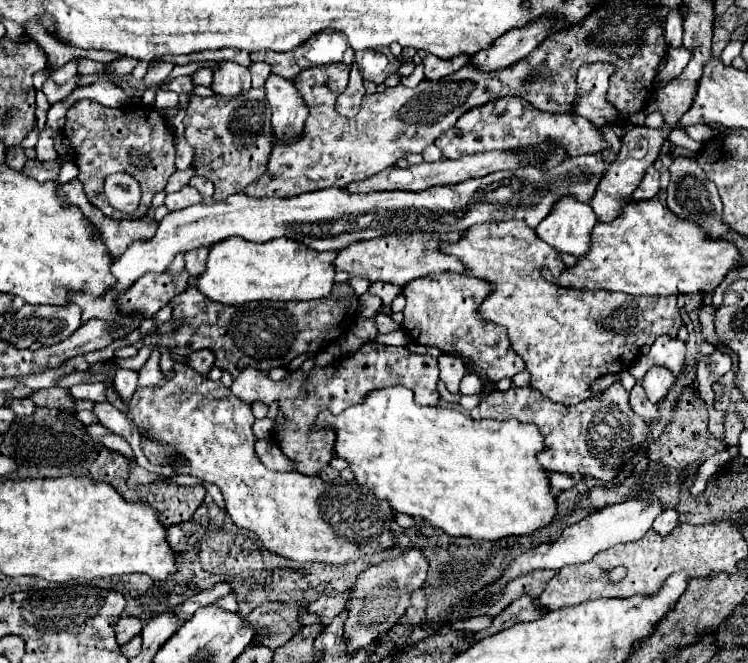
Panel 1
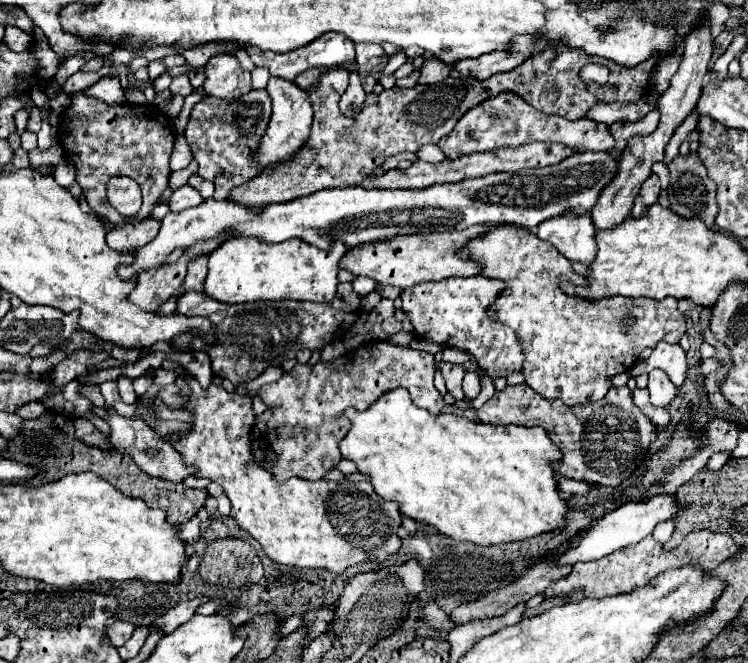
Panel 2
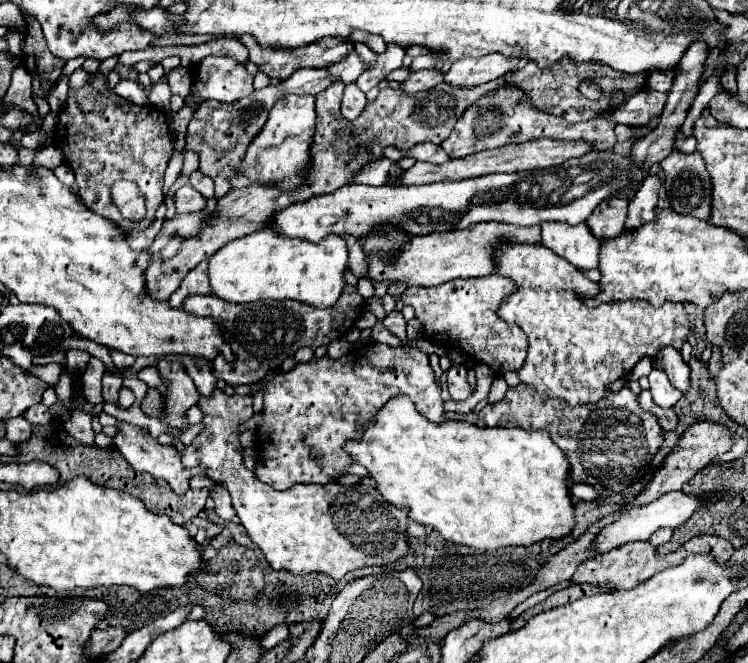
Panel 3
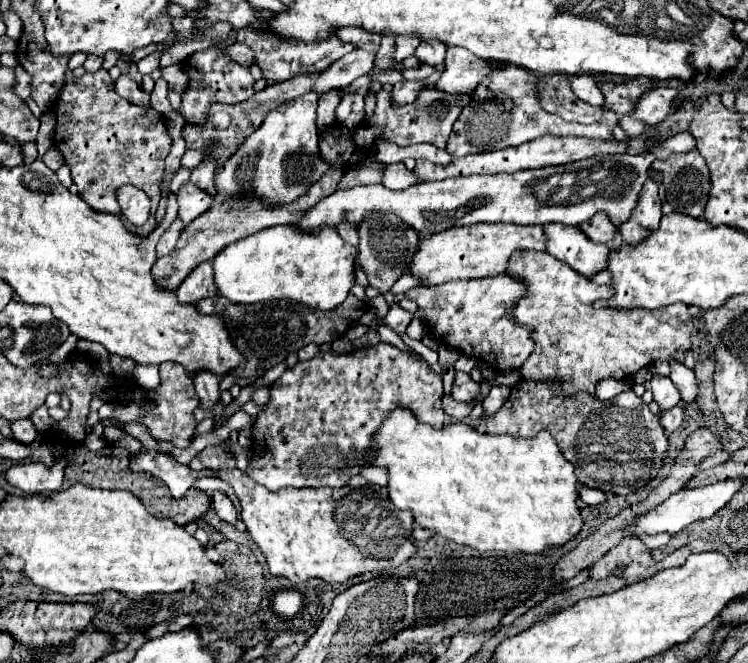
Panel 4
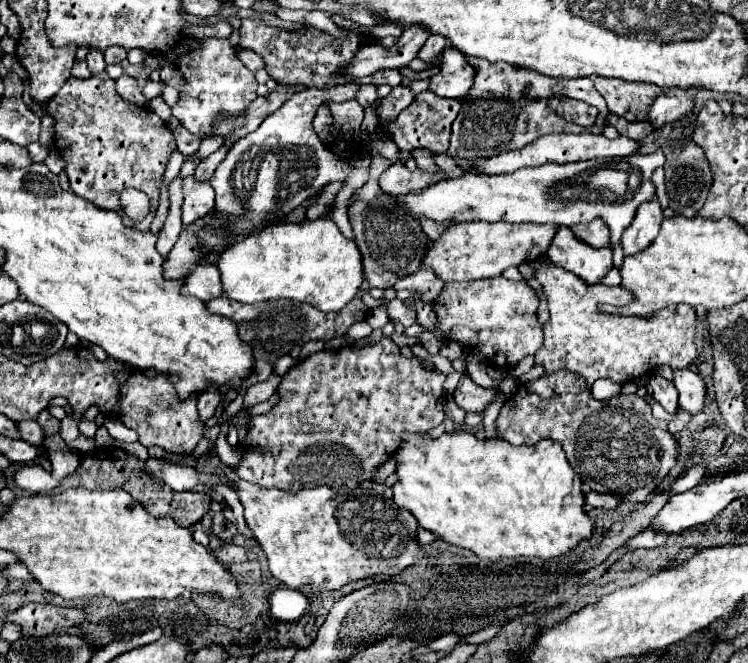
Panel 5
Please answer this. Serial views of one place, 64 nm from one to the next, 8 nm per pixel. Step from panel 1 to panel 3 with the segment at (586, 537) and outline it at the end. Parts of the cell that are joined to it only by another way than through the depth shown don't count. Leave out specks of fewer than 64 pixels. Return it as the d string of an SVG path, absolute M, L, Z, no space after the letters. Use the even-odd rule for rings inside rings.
M680 490L680 492L668 492L668 494L660 496L658 500L650 502L650 504L646 504L646 506L632 508L630 512L622 514L614 524L606 526L606 528L598 534L598 538L596 538L596 542L594 542L594 550L596 550L596 554L600 554L600 552L612 550L612 548L618 548L620 544L632 542L632 540L648 540L658 528L672 528L672 530L676 530L676 528L680 528L682 524L686 524L686 522L690 520L690 516L692 516L696 510L704 508L706 504L714 502L716 498L724 498L726 494L728 494L728 490L714 490L714 492L710 492L710 494L688 494L688 492L682 492L682 490Z

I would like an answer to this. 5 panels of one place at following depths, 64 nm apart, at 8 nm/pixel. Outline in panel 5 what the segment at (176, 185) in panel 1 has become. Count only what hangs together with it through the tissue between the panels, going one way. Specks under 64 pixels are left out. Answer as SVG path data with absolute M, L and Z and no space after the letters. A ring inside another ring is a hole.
M212 136L212 138L208 138L208 140L204 140L202 144L200 144L200 150L194 154L196 158L206 158L206 156L210 156L212 152L216 152L222 144L224 144L225 138L222 136Z

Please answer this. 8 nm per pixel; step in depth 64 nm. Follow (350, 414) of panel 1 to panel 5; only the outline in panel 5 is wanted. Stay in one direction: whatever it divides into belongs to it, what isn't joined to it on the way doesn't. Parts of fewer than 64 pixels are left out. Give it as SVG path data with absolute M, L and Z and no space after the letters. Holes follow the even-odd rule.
M468 432L442 434L436 440L430 440L426 434L404 438L400 452L394 452L398 462L396 474L400 478L400 482L392 486L394 502L410 510L422 528L434 532L448 544L472 550L479 557L498 564L502 558L558 558L592 536L594 526L584 512L582 480L572 472L558 442L540 440L536 446L514 448L506 440L478 440Z

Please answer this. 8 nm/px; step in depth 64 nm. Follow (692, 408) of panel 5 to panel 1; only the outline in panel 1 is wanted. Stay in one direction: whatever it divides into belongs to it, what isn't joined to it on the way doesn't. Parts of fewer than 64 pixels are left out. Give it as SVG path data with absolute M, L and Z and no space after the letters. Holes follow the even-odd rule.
M662 336L660 340L656 340L650 348L648 354L640 355L636 358L636 362L630 366L630 374L636 380L642 379L644 374L652 368L652 366L664 366L668 368L674 378L680 376L680 370L684 368L684 356L686 356L686 346L680 340L668 340L668 336Z

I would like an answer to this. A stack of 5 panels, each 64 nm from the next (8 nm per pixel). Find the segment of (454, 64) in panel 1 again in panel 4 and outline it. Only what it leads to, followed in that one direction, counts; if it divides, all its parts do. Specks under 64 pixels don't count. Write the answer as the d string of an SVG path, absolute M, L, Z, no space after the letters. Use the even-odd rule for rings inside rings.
M402 80L402 82L394 84L392 96L390 96L392 98L392 104L396 104L396 106L410 104L410 102L416 100L416 96L418 96L420 90L422 90L420 82L406 82L406 80Z

